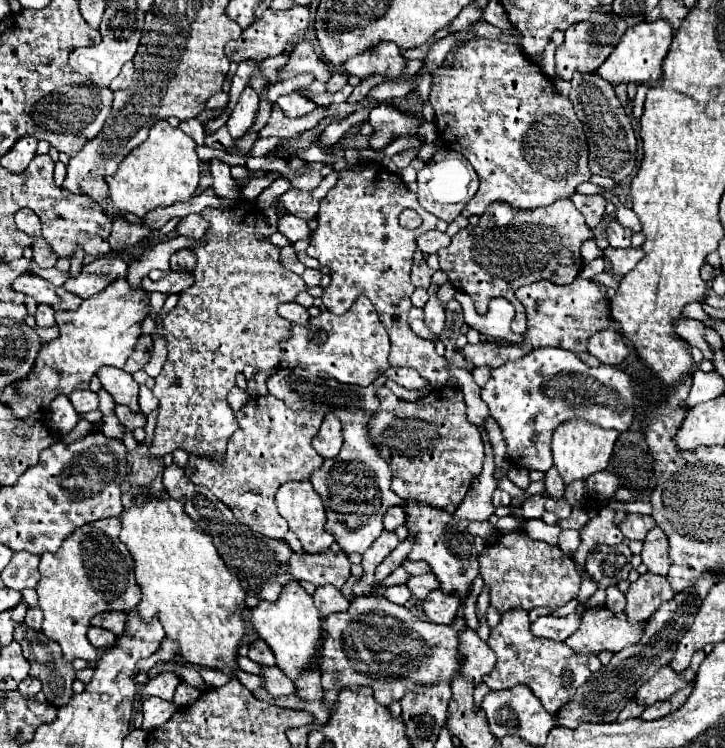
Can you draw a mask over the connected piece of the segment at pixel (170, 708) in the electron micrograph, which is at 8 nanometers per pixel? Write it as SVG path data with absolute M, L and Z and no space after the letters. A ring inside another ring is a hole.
M146 698L142 704L142 714L144 714L144 722L142 722L142 730L150 732L158 726L162 726L166 720L170 720L170 716L176 712L176 704L174 702L166 702L160 698Z

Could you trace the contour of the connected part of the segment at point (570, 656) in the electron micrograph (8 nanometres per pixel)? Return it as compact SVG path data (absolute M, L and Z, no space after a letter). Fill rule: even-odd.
M520 606L502 614L502 620L490 632L488 646L496 652L498 660L492 672L482 678L482 682L490 690L504 690L514 684L526 684L552 716L556 716L560 706L570 700L570 694L574 694L574 690L602 666L594 654L576 654L564 642L532 636L528 610Z

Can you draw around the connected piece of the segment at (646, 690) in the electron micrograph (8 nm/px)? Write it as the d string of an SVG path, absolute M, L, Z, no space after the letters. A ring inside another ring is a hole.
M698 650L698 652L694 654L694 658L692 658L690 668L686 668L682 674L674 672L674 670L670 668L670 664L668 664L668 666L662 666L662 668L658 670L658 674L654 674L648 682L644 682L644 684L638 688L634 700L636 700L638 704L646 704L646 706L648 706L648 704L654 704L654 702L658 702L658 700L666 700L670 694L674 694L674 690L680 690L682 686L694 682L696 672L698 672L698 666L700 666L700 662L704 660L704 656L706 656L706 654L704 654L702 650Z

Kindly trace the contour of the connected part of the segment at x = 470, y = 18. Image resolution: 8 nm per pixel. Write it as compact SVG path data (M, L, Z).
M470 4L470 6L466 6L466 10L462 10L462 14L458 18L454 18L454 22L448 24L448 30L450 30L450 34L458 34L472 22L478 22L480 18L482 18L482 10L476 8L474 4Z

